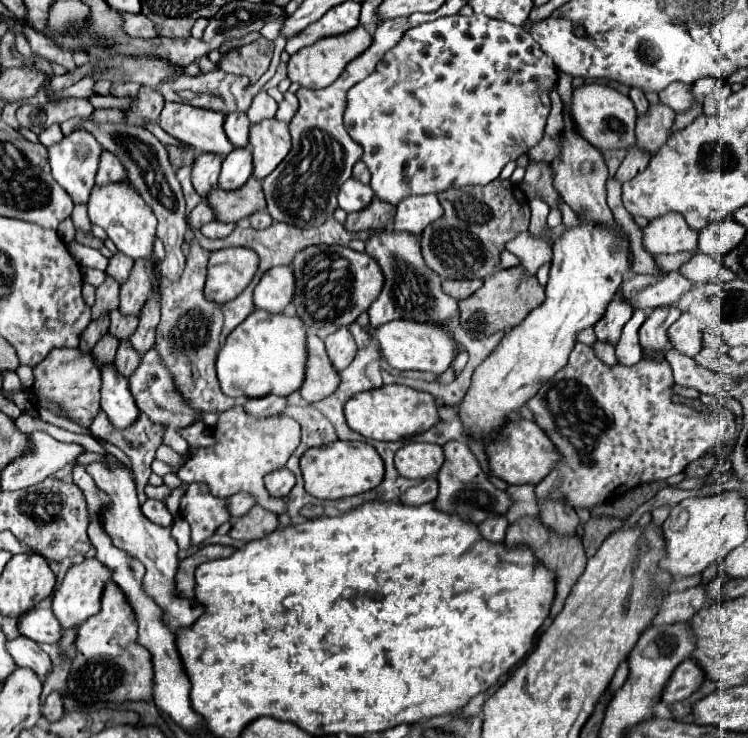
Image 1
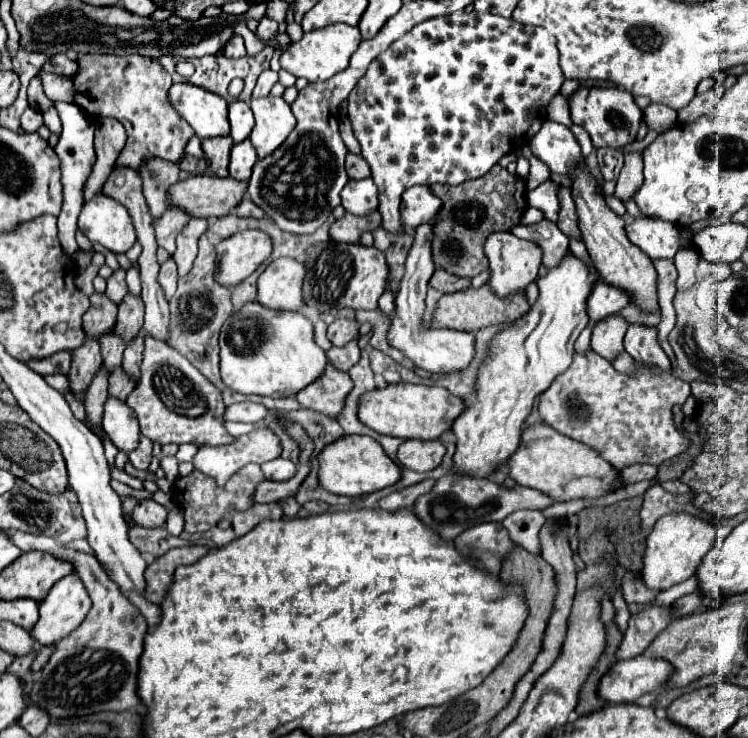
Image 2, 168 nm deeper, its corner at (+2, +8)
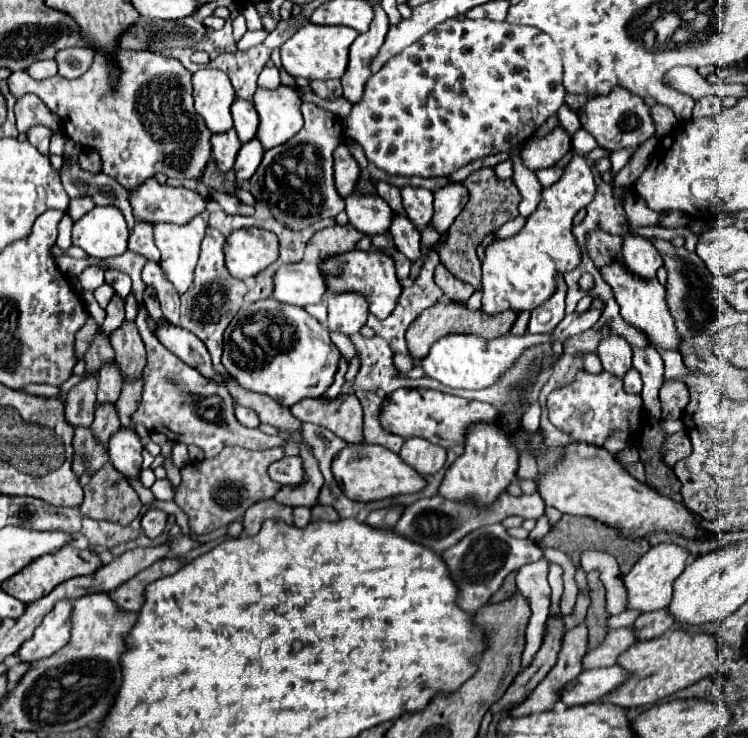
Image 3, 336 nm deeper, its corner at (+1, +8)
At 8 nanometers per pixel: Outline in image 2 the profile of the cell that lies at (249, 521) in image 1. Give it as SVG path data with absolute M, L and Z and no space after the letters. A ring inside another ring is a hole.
M254 504L244 512L232 514L232 528L234 528L236 536L240 538L240 536L248 534L262 520L280 520L282 516L284 516L284 512L282 512L280 504Z

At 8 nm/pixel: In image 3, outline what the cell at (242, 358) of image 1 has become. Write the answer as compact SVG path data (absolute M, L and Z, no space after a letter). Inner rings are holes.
M273 298L259 300L253 304L245 304L229 322L223 334L223 366L229 376L237 380L245 390L267 394L275 398L283 406L293 406L303 398L319 398L333 384L333 376L337 372L341 352L329 340L327 328L323 328L313 316L309 316L299 306L281 304Z

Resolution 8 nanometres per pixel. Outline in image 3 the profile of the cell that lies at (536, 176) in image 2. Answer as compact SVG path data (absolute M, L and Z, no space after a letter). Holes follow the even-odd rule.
M557 124L551 134L543 138L531 138L529 146L525 144L521 148L521 158L529 170L539 170L555 166L569 150L571 150L571 136L561 124Z

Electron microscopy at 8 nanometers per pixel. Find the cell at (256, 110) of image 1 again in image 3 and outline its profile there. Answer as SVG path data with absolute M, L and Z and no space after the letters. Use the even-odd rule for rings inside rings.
M263 68L263 72L259 74L259 88L267 88L267 90L275 90L281 86L281 76L279 70L273 68Z

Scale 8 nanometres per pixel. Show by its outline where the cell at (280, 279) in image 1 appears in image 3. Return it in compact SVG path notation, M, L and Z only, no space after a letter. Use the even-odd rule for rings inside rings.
M285 264L273 274L271 298L277 302L305 308L307 304L319 304L323 294L325 284L317 264Z

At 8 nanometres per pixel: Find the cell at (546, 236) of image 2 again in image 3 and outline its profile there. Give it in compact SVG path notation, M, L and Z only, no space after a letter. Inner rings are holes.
M557 274L557 292L543 306L539 306L537 310L531 312L527 332L531 332L531 334L553 334L555 326L565 316L565 294L567 294L567 284L563 282L563 276Z

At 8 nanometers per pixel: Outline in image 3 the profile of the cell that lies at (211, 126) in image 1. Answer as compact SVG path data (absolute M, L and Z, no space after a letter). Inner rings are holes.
M199 70L191 82L195 110L205 120L205 126L209 126L213 134L233 128L229 108L235 100L235 92L227 74L221 70Z

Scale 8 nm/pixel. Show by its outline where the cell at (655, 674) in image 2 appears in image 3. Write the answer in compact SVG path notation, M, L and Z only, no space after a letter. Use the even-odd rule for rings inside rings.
M619 664L609 666L609 668L583 670L575 680L571 680L563 688L561 702L565 702L567 706L597 702L605 698L609 692L617 690L629 678L631 678L629 672Z

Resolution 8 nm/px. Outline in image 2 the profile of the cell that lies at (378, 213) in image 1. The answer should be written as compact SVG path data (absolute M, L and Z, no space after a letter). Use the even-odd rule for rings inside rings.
M344 214L340 220L334 220L330 226L330 240L334 242L346 242L346 244L358 244L362 232L372 232L380 224L378 214L368 214L368 216L352 216Z

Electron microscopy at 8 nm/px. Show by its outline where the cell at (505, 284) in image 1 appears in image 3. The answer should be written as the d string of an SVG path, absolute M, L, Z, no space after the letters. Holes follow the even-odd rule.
M449 302L449 304L433 304L431 308L423 310L423 314L417 318L417 322L413 322L413 326L409 326L407 330L407 346L413 358L425 358L425 354L429 354L429 348L435 340L447 336L447 334L477 334L483 338L499 338L505 336L513 322L517 320L517 312L515 310L505 310L505 314L485 314L483 310L469 310L465 304L461 302Z

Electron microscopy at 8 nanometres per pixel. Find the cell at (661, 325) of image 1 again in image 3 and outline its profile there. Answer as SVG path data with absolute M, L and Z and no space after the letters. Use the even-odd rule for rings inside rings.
M633 348L633 368L639 370L643 378L643 402L649 418L661 418L661 404L659 404L659 388L663 384L663 360L655 348Z

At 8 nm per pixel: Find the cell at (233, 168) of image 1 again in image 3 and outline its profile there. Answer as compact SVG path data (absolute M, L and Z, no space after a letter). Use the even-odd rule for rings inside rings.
M257 138L249 140L247 144L241 146L239 154L237 154L237 162L235 162L235 176L237 176L237 182L247 182L255 170L259 168L261 164L261 158L263 158L263 146L261 142L257 142Z

